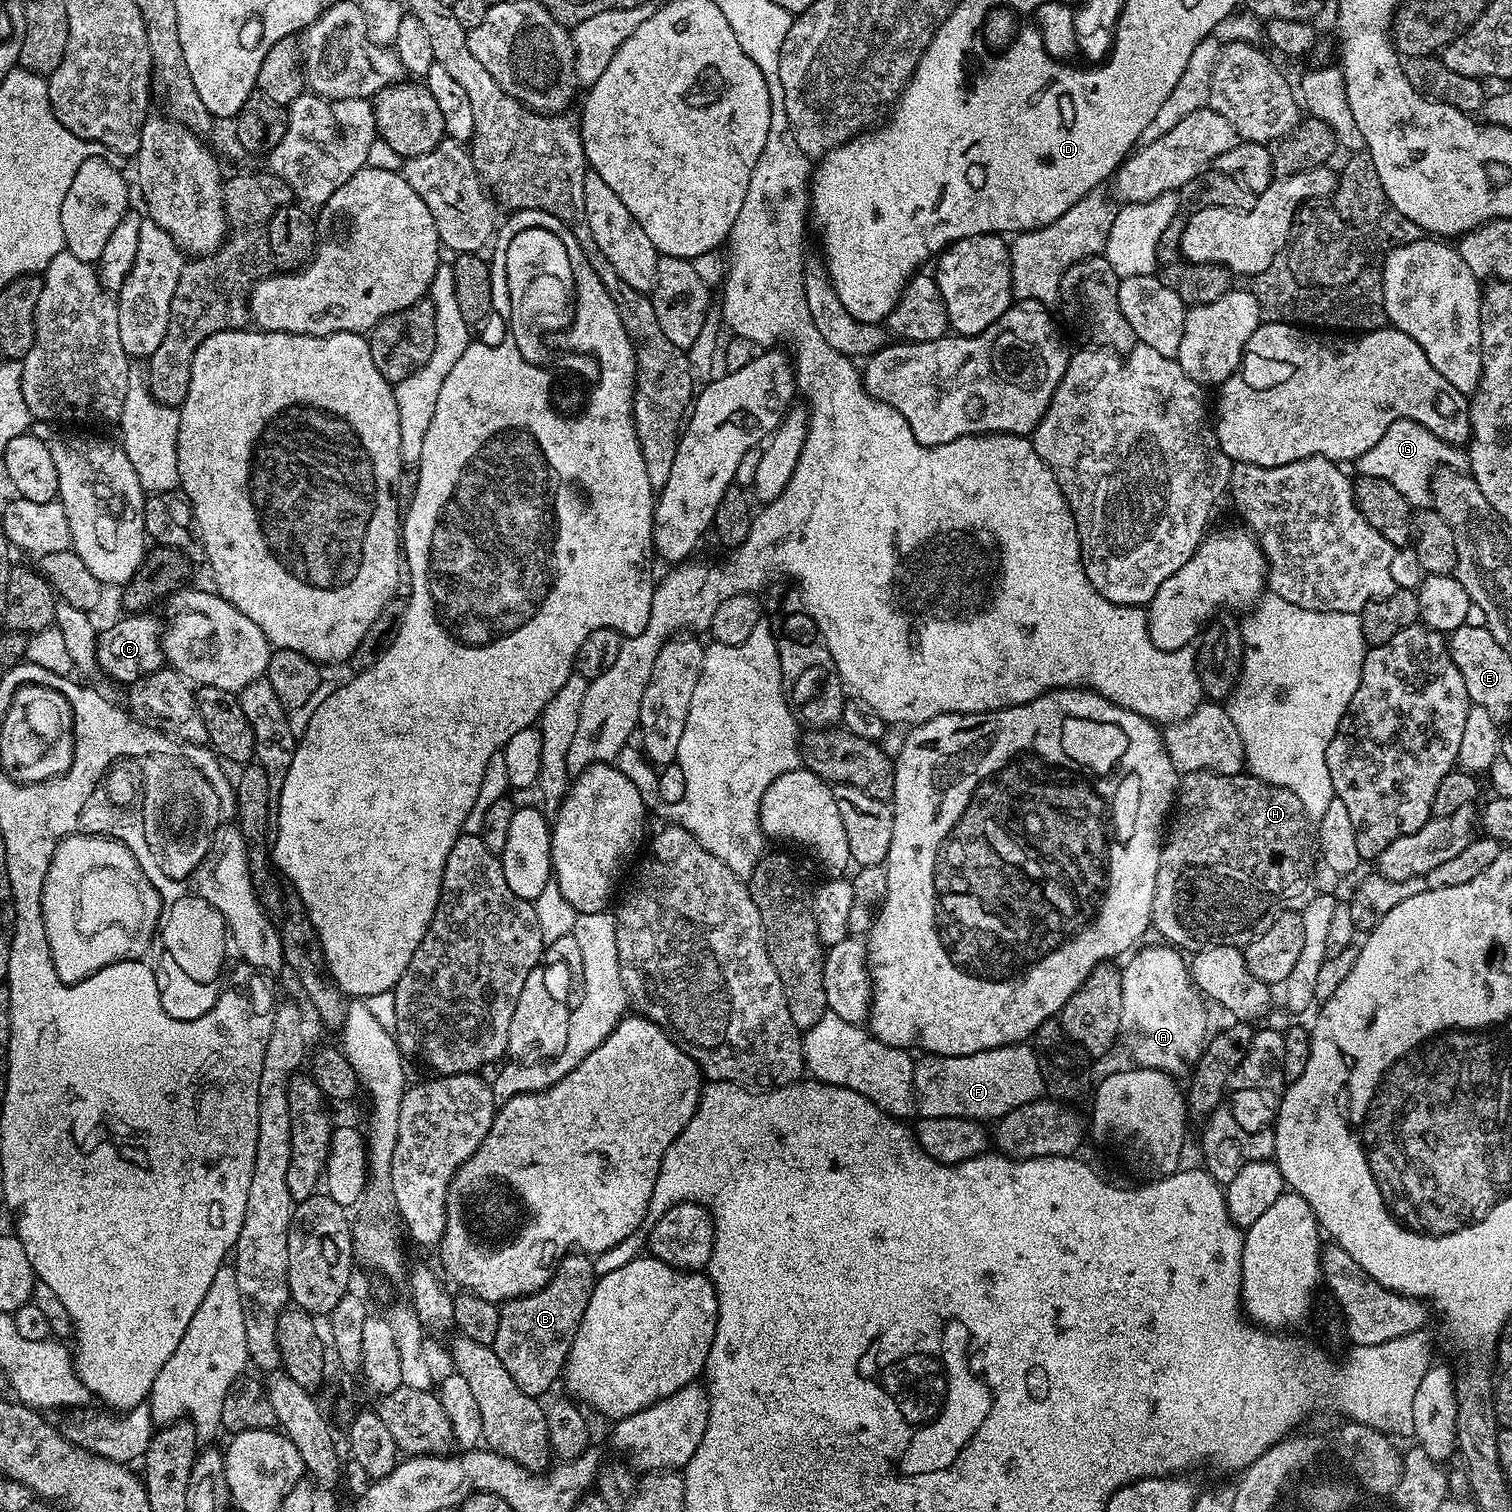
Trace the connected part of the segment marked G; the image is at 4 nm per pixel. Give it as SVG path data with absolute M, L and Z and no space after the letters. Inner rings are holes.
M1395 420L1382 434L1382 438L1366 454L1354 461L1354 468L1360 476L1382 478L1382 482L1390 482L1402 498L1411 504L1413 509L1427 508L1432 503L1432 477L1441 466L1456 466L1461 463L1460 456L1453 445L1439 440L1430 430L1426 430L1413 420Z

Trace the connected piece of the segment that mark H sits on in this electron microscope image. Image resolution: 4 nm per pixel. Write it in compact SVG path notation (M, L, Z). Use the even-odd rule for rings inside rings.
M1211 770L1183 773L1176 793L1174 815L1171 817L1170 827L1167 829L1166 839L1163 841L1158 858L1158 878L1154 878L1152 928L1160 935L1157 937L1188 954L1202 950L1206 946L1234 946L1243 949L1254 938L1266 934L1266 930L1270 930L1270 922L1274 922L1274 918L1280 913L1300 912L1318 894L1316 883L1318 856L1314 851L1313 833L1311 831L1308 833L1308 827L1310 821L1304 812L1302 802L1298 802L1298 794L1290 790L1268 784L1251 774L1227 776Z

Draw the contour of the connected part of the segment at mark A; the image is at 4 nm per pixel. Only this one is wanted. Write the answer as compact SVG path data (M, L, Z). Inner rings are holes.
M1164 942L1155 943L1149 948L1141 947L1133 951L1127 957L1128 965L1120 968L1120 1026L1125 1033L1136 1032L1129 1038L1128 1044L1132 1047L1133 1058L1136 1059L1133 1061L1139 1067L1162 1070L1180 1078L1184 1071L1185 1075L1195 1065L1209 1039L1208 1012L1204 1009L1206 1000L1192 980L1189 961L1175 947Z

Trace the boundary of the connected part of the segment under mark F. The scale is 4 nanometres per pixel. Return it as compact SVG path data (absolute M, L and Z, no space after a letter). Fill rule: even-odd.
M1027 1043L1007 1044L965 1056L925 1055L915 1061L916 1112L921 1117L999 1121L1010 1110L1041 1099L1044 1072L1037 1053Z

